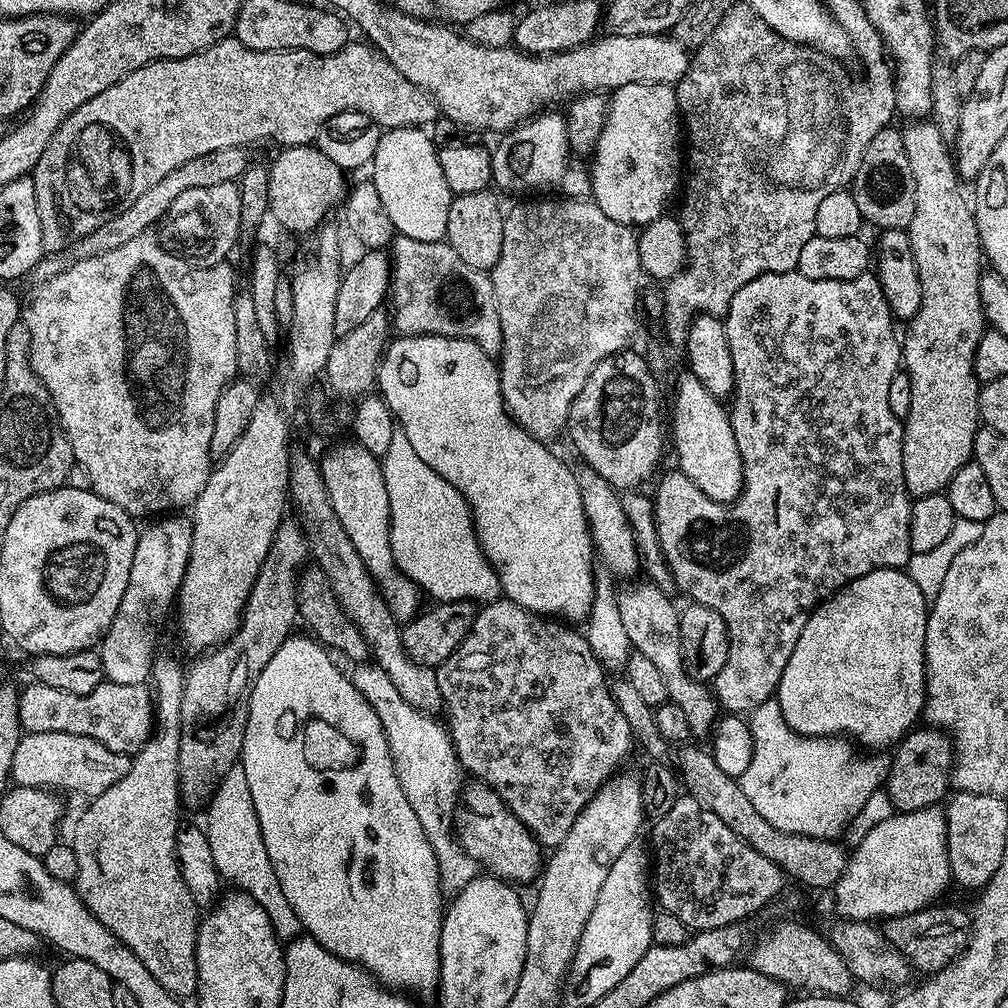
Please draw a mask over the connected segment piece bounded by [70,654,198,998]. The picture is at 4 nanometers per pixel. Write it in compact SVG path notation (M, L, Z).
M157 655L152 662L150 691L154 701L154 727L152 735L131 757L130 767L114 786L91 801L92 804L76 820L72 828L70 843L74 858L78 858L78 874L74 881L76 892L86 902L90 914L110 930L146 965L146 970L170 990L170 994L181 998L196 995L196 929L198 909L187 890L180 873L176 857L176 836L182 828L180 822L180 767L178 766L178 746L182 726L182 690L186 668L172 656Z

